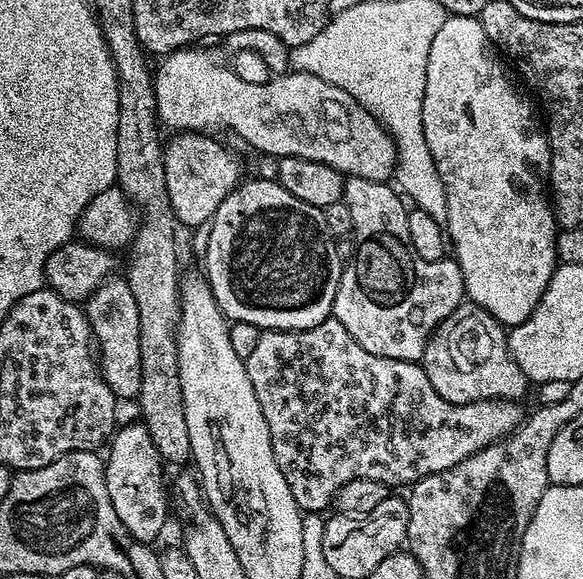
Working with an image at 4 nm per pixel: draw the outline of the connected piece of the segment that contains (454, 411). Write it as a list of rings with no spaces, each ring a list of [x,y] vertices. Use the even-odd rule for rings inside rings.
[[[330,317],[310,329],[301,331],[265,330],[258,337],[258,345],[255,346],[254,353],[251,353],[246,360],[246,366],[250,383],[254,385],[254,393],[258,397],[258,405],[262,409],[262,417],[266,417],[266,425],[270,429],[274,461],[278,461],[278,469],[282,469],[282,477],[286,477],[286,485],[290,485],[290,493],[294,493],[294,501],[304,513],[326,512],[327,507],[330,507],[330,500],[340,487],[355,479],[369,479],[389,485],[417,483],[422,477],[450,469],[454,465],[458,465],[458,461],[486,449],[492,443],[497,443],[499,439],[505,439],[507,435],[514,434],[526,419],[526,411],[520,408],[521,404],[511,399],[451,403],[438,397],[434,385],[430,385],[424,368],[419,362],[406,359],[387,359],[378,357],[374,353],[366,353],[366,349],[362,349],[362,345],[358,345],[358,341],[354,341],[354,337],[350,337],[350,333],[346,333],[346,329],[335,317]]]

